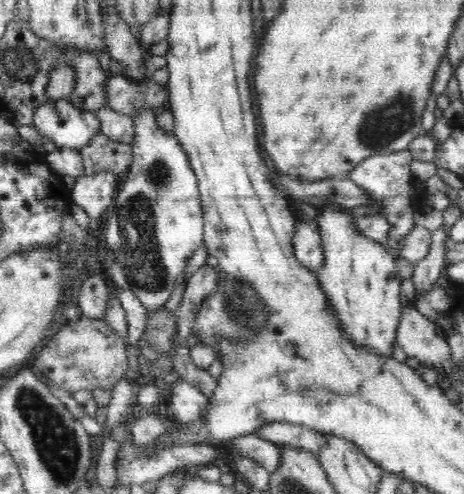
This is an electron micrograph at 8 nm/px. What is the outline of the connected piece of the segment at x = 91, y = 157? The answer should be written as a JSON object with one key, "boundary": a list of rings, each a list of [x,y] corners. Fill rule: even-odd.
{"boundary":[[[101,131],[87,146],[79,149],[83,157],[83,176],[95,176],[97,171],[113,171],[116,180],[122,183],[132,163],[131,144],[110,140]]]}

